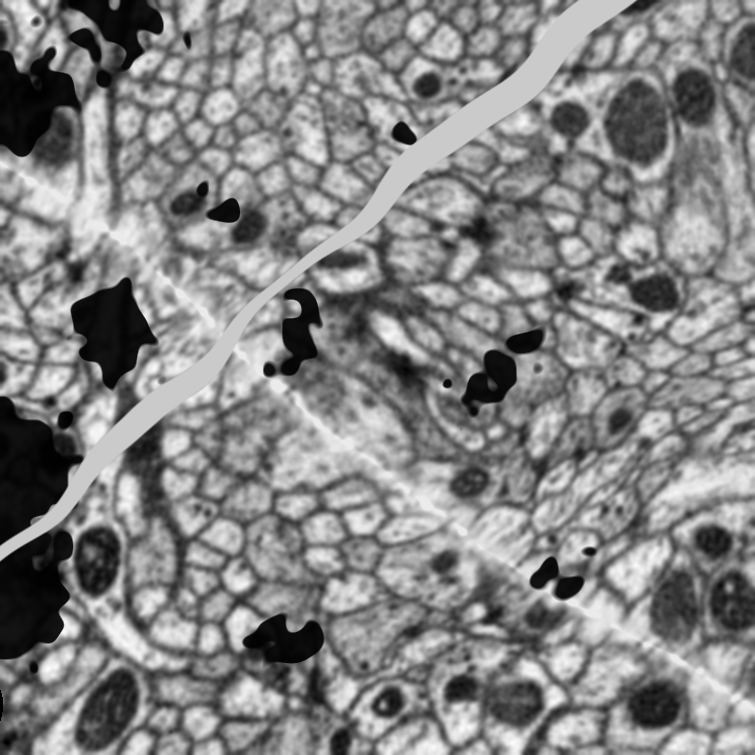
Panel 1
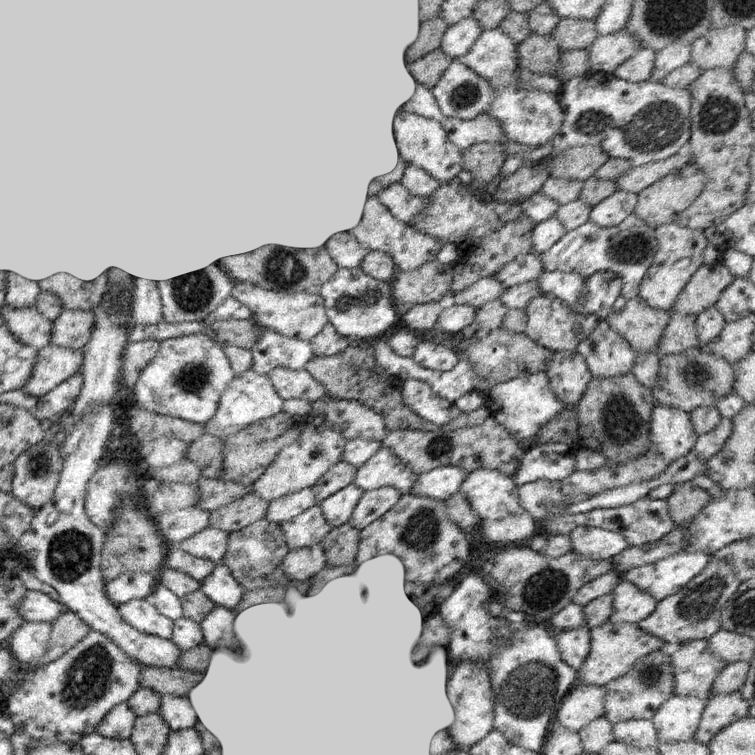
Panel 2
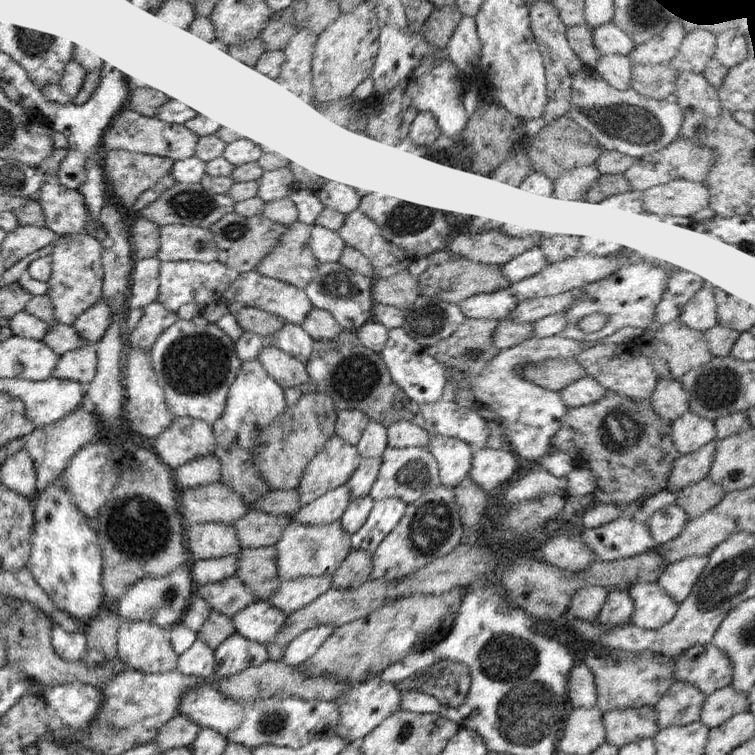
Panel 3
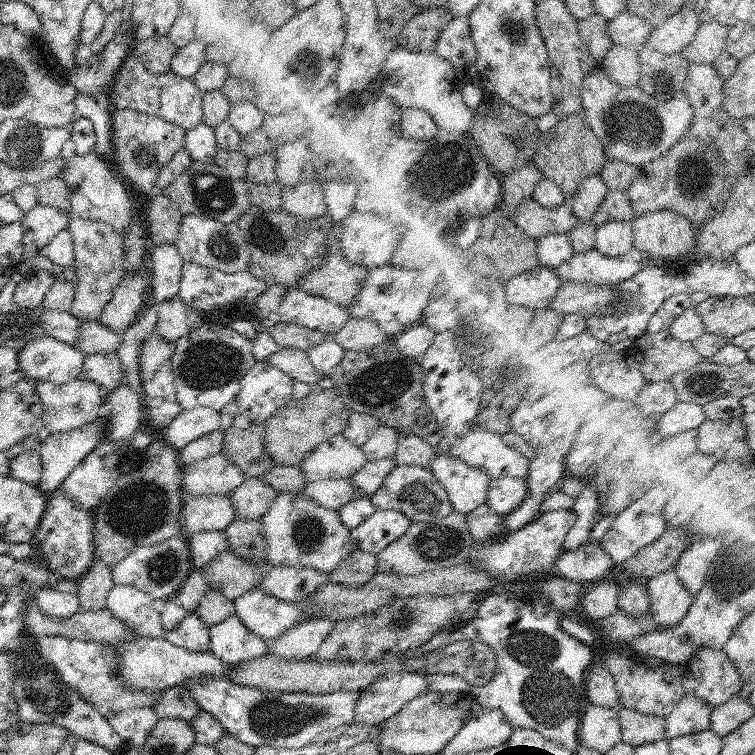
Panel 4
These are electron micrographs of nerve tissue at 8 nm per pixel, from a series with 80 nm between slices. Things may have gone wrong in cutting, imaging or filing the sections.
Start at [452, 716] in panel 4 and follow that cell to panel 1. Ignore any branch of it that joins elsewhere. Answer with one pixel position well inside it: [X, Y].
[375, 711]

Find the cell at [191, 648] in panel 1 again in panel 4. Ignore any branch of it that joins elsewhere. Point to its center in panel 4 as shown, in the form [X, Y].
[137, 611]

